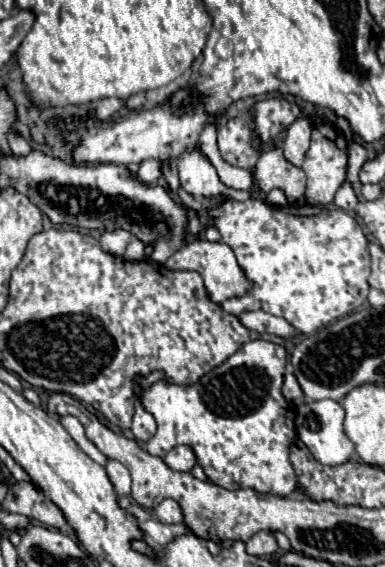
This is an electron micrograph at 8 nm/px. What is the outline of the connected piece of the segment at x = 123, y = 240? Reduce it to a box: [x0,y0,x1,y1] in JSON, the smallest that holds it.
[100,230,130,256]

